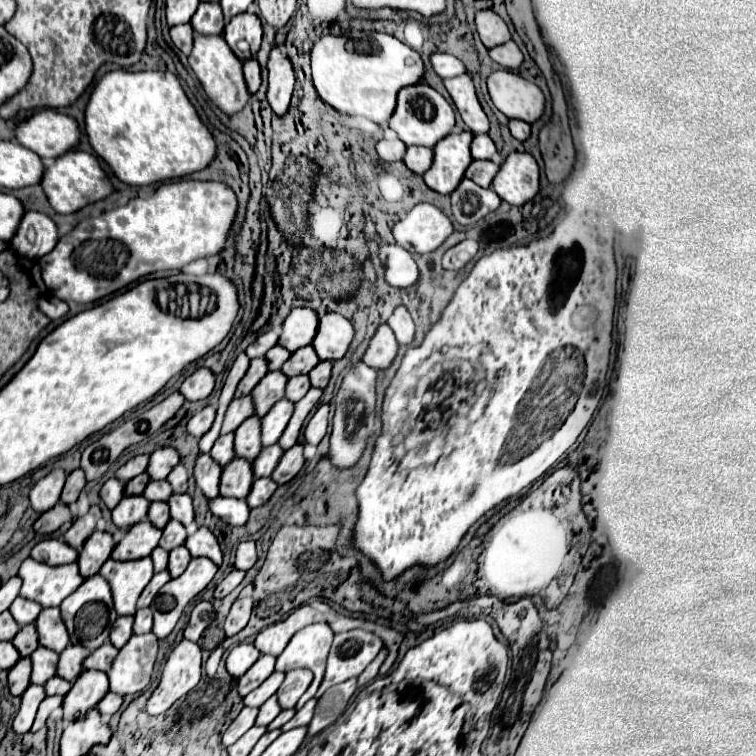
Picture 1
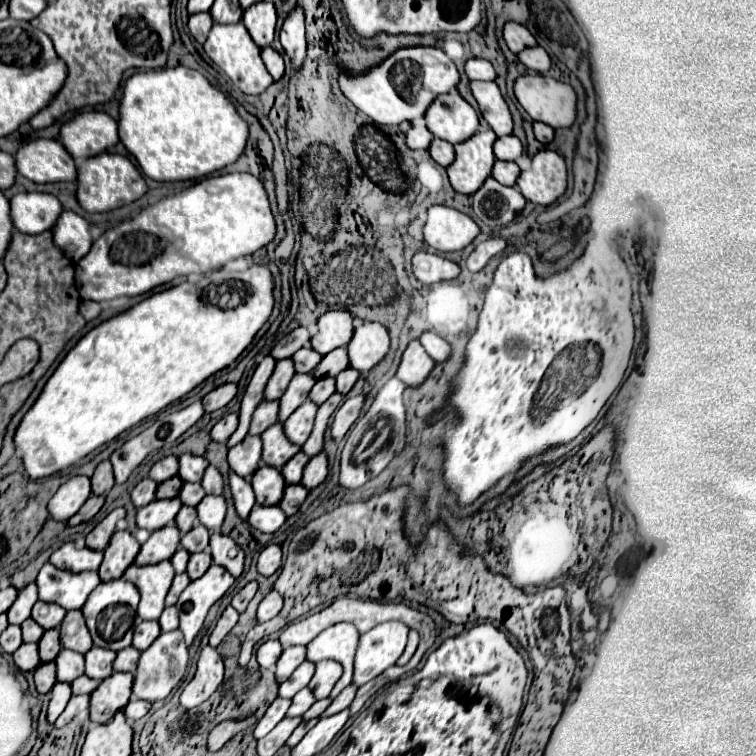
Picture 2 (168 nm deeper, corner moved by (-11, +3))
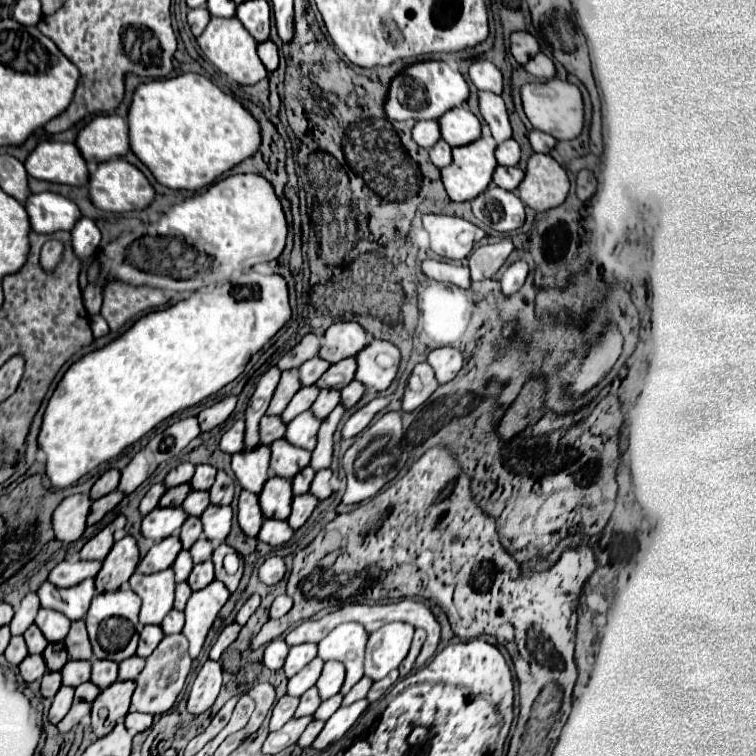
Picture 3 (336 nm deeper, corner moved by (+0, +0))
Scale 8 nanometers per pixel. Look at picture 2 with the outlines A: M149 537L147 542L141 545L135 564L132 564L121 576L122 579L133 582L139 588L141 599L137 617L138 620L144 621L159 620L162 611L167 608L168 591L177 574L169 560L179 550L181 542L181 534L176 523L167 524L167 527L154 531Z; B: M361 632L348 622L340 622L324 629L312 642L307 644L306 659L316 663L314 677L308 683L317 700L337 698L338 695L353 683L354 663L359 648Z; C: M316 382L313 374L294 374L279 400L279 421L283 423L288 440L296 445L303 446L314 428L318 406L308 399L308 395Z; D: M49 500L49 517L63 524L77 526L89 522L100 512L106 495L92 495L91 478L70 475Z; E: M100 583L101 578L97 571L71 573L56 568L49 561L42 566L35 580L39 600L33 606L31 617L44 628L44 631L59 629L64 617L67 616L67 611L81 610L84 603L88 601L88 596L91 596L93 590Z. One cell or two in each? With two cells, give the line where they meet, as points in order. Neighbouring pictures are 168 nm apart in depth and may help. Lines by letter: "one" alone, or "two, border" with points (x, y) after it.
A: two, border (168, 561), (163, 560), (155, 564), (143, 566), (135, 563)
B: two, border (316, 663), (324, 658), (335, 659), (343, 667), (340, 678), (328, 694), (329, 697)
C: two, border (307, 399), (294, 411), (282, 422)
D: two, border (91, 494), (79, 509), (67, 523)
E: two, border (39, 600), (58, 603), (67, 610)

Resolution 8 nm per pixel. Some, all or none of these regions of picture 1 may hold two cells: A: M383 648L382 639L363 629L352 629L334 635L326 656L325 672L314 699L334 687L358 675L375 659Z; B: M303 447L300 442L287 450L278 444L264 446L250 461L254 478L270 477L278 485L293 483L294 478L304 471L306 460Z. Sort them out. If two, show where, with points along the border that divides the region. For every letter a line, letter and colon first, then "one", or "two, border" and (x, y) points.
A: one
B: two, border (284, 450), (277, 459), (270, 476)

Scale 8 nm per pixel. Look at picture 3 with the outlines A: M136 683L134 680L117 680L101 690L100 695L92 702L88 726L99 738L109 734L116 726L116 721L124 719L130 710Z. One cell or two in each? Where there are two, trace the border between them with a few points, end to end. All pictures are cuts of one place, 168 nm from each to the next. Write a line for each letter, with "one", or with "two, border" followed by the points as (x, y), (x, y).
A: one

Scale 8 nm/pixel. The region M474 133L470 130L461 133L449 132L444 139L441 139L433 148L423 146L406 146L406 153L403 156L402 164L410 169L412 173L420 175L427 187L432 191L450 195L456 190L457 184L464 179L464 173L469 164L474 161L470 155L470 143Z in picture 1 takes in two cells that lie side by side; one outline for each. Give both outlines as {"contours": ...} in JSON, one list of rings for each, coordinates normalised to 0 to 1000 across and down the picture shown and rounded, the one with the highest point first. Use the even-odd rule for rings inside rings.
{"contours":[[[[622,172],[610,176],[594,175],[573,194],[573,214],[560,229],[560,239],[571,253],[595,258],[604,243],[614,237],[620,217],[627,213],[622,205],[622,189],[627,176]]],[[[537,193],[537,202],[533,206],[532,217],[542,224],[545,229],[560,233],[567,225],[573,214],[573,196],[560,193]]]]}

